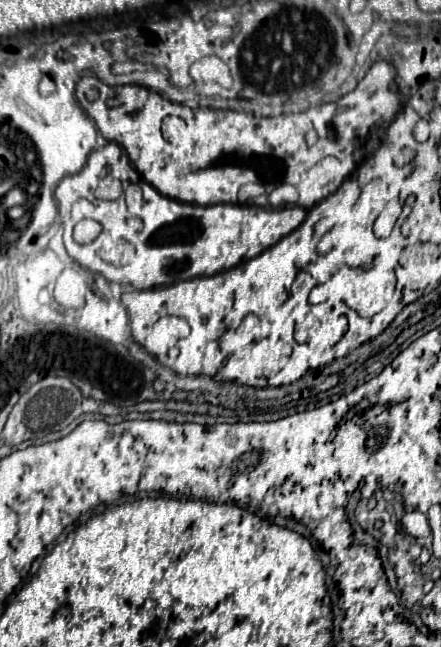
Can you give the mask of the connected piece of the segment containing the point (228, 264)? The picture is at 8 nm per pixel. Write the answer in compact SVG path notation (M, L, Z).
M100 158L100 166L96 166L96 172L92 174L88 172L86 164L84 170L72 176L64 176L56 186L54 196L58 200L60 218L64 222L64 246L80 266L102 274L108 282L130 284L136 290L166 288L202 274L214 276L218 272L230 270L236 264L250 260L262 254L266 248L274 246L280 238L296 230L306 216L306 210L298 206L266 210L236 204L184 204L162 196L156 188L144 182L140 204L130 208L122 190L122 194L114 200L116 210L110 214L106 212L106 222L102 224L100 236L90 244L76 244L72 240L70 208L78 198L88 198L88 184L104 184L108 176L112 178L106 164L108 160Z

